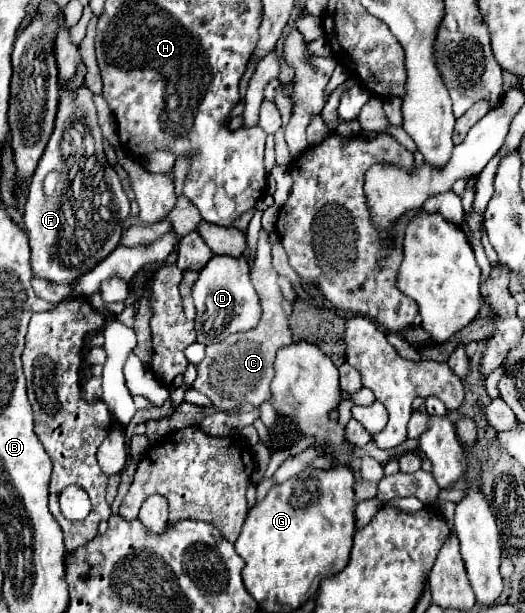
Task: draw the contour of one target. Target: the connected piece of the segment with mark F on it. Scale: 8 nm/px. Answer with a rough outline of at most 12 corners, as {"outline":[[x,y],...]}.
{"outline":[[64,20],[56,126],[24,224],[32,272],[72,284],[120,244],[130,202]]}

